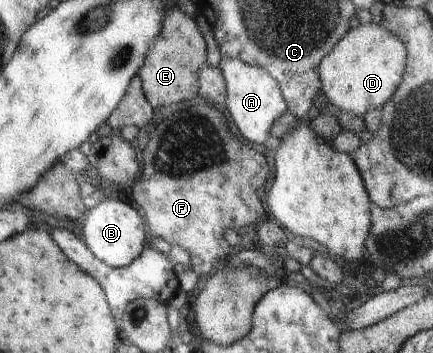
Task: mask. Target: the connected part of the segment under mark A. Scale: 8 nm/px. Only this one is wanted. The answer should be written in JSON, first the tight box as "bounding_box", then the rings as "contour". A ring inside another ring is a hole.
{"bounding_box":[219,57,287,147],"contour":[[[222,57],[219,69],[227,90],[226,108],[238,132],[250,140],[252,146],[260,147],[270,137],[270,127],[287,110],[287,104],[276,79],[262,67],[246,64],[234,57]]]}

